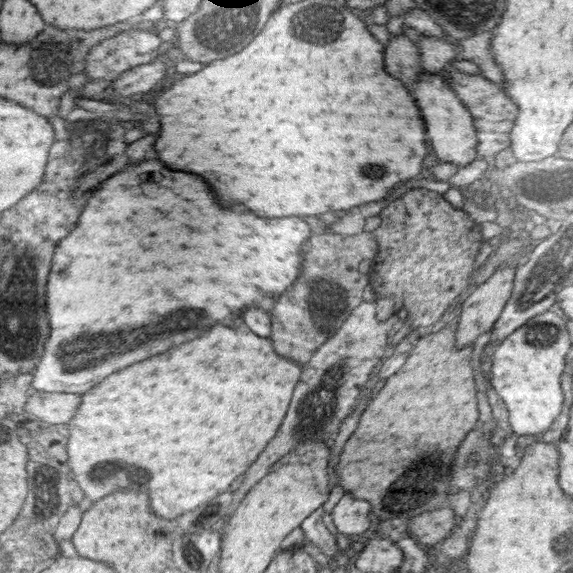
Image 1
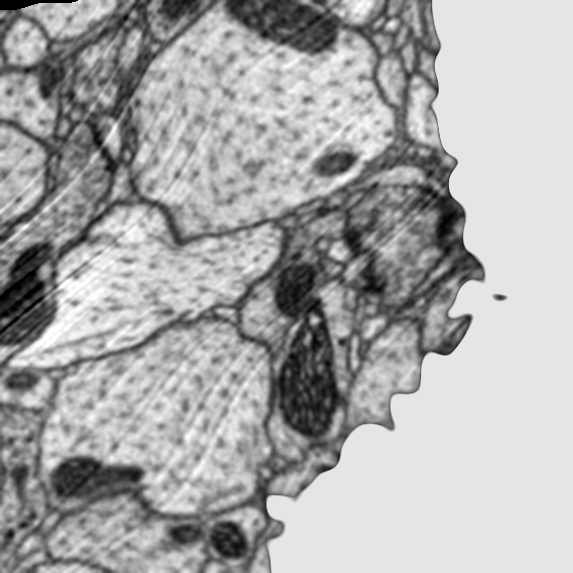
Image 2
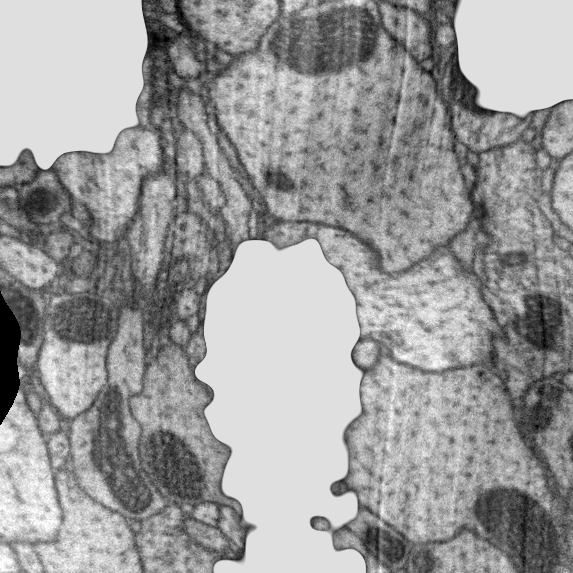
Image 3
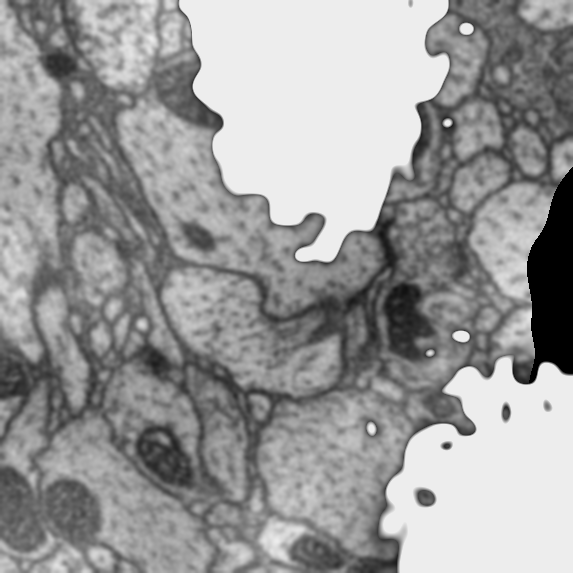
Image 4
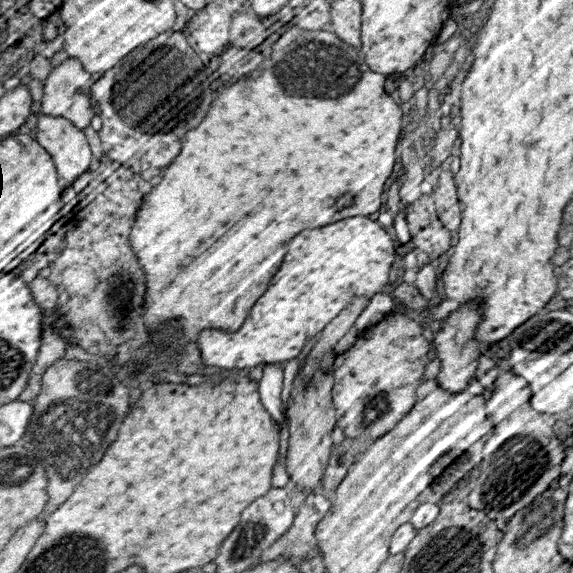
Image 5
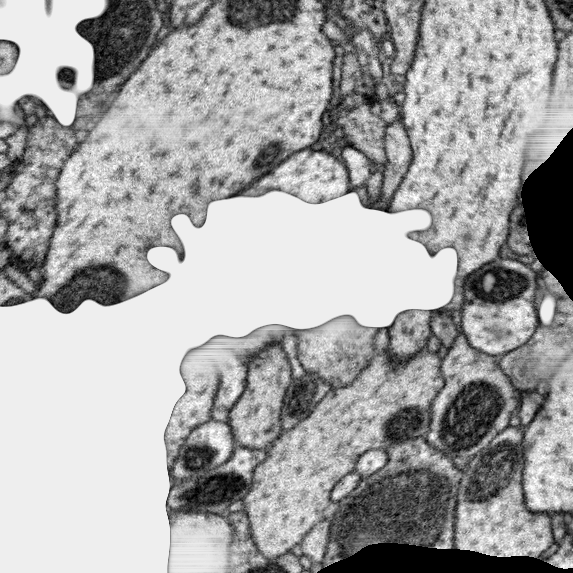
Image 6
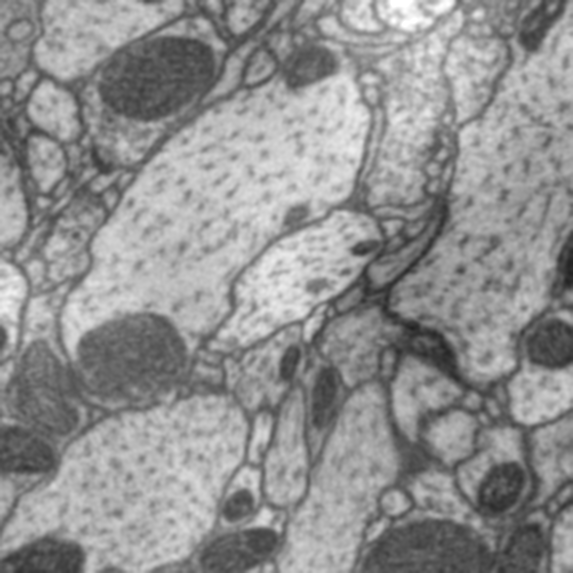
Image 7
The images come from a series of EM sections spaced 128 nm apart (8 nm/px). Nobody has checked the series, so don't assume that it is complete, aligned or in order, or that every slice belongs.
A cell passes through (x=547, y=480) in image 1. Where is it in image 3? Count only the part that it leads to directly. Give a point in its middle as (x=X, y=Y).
(x=93, y=566)

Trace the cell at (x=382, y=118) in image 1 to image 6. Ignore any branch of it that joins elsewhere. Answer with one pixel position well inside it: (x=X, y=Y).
(x=251, y=83)

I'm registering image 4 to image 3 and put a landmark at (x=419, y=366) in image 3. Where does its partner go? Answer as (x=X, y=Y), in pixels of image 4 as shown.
(x=313, y=395)

